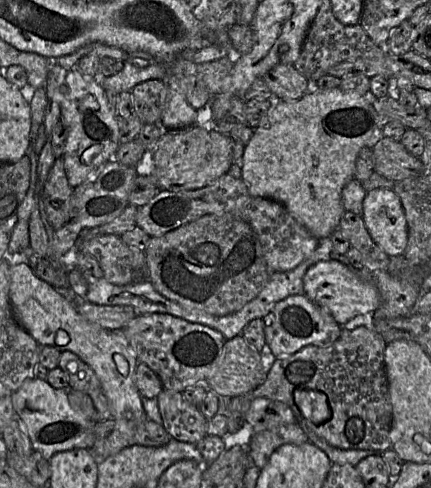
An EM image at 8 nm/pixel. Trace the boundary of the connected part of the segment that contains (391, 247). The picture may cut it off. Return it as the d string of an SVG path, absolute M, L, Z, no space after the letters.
M379 188L362 201L366 229L373 241L389 256L403 255L408 227L398 197L389 188Z

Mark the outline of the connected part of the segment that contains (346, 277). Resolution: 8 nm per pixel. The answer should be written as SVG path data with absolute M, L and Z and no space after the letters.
M337 260L320 261L311 266L303 277L303 287L304 295L328 310L342 326L357 316L370 316L380 305L380 296L374 284Z

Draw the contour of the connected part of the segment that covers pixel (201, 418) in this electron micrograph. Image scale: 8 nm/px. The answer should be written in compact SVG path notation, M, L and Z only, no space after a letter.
M163 389L157 401L162 425L173 439L196 445L207 435L208 420L182 393Z

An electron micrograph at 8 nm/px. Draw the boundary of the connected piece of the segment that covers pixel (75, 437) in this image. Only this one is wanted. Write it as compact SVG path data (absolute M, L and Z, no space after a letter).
M34 377L24 381L19 389L13 392L12 402L16 414L25 425L34 451L39 452L46 460L61 451L79 448L91 450L95 441L95 422L71 406L66 390L55 389L46 380Z

